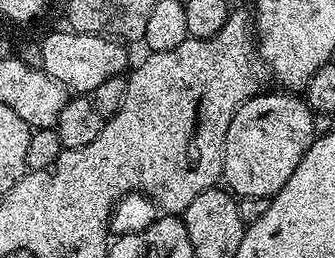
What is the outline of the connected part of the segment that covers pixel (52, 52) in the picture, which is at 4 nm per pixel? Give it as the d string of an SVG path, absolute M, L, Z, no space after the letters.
M67 32L52 33L41 43L39 64L73 94L91 95L94 87L106 83L106 79L121 76L129 68L128 53L124 50L127 48L119 40L99 37L96 33Z

